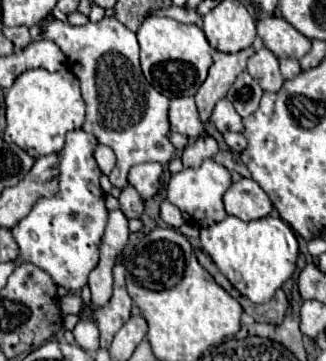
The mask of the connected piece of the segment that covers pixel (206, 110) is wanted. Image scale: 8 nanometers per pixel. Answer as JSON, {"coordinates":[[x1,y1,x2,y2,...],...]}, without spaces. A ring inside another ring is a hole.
{"coordinates":[[254,45,246,47,238,53,230,53,230,55,224,55,220,51,214,53,214,63,208,71,208,79,200,85,200,89,196,93,196,105,198,105,200,117,204,117,204,121,208,121,214,105,226,97,226,91,236,81,236,77,246,69,246,61,254,53,256,53]]}

